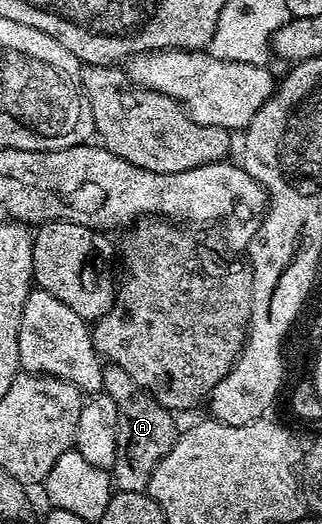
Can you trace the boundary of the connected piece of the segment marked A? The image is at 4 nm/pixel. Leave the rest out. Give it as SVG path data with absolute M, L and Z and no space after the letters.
M107 365L102 376L102 390L118 406L118 457L121 464L115 465L112 471L113 485L124 492L146 490L150 485L150 474L156 468L156 464L160 464L160 460L176 444L180 426L174 423L175 415L161 406L147 390L141 390L136 380L132 380L132 376L124 372L124 368Z

